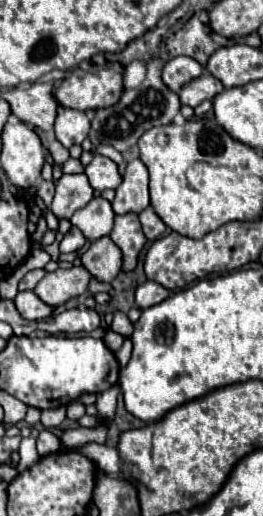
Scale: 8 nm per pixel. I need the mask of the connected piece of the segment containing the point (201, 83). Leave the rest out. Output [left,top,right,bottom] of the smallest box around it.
[178,72,224,108]

